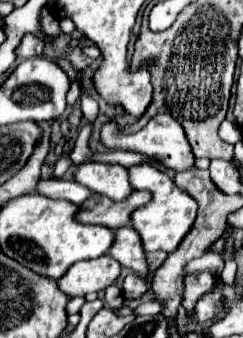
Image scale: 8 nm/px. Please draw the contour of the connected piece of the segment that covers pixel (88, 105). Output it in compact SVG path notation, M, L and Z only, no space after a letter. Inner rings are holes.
M81 96L81 110L83 110L83 118L89 122L89 124L95 124L97 120L97 114L99 114L99 104L87 96Z

